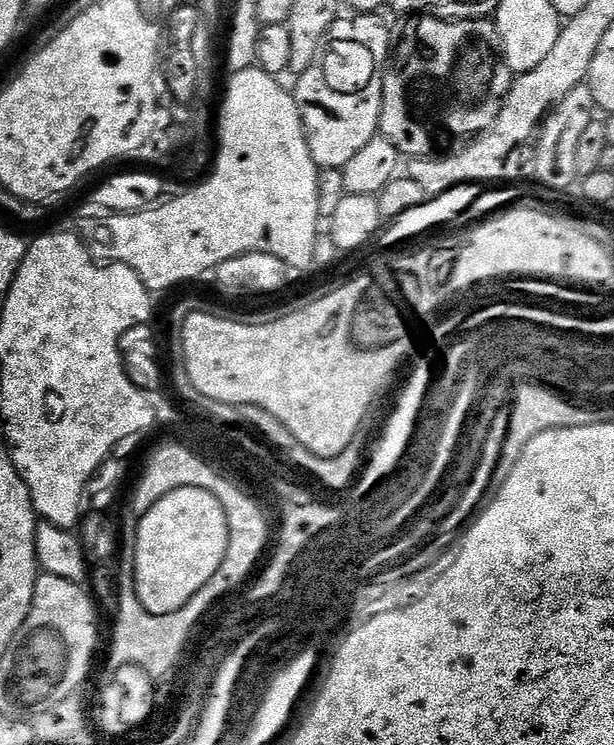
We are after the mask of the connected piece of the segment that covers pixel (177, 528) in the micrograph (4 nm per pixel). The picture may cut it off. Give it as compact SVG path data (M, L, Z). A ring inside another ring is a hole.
M201 488L170 490L166 498L158 498L154 506L139 517L136 545L136 593L155 616L182 610L214 578L214 570L222 566L228 553L228 523L222 502Z

